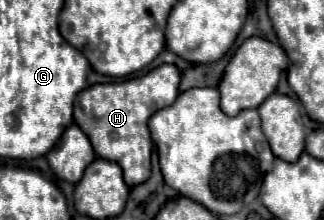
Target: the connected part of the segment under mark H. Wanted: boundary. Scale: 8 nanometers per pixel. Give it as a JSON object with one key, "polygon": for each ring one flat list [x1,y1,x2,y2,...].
{"polygon":[[161,64,159,68,121,82,93,84,77,94,73,104,75,124,85,130,91,146,99,158,117,162,125,174,129,186,145,182,151,174,151,152,153,140,147,128,147,120,159,108,169,106,179,94,181,74,175,64]]}

